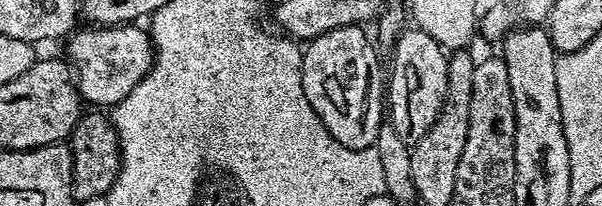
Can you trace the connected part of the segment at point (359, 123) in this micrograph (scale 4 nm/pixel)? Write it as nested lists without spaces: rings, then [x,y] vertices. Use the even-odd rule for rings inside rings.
[[[347,24],[344,28],[323,32],[310,41],[303,52],[303,93],[309,106],[313,106],[317,118],[321,118],[323,127],[329,130],[332,141],[353,150],[372,147],[385,120],[385,72],[379,69],[380,53],[376,45],[367,41],[363,30]]]

